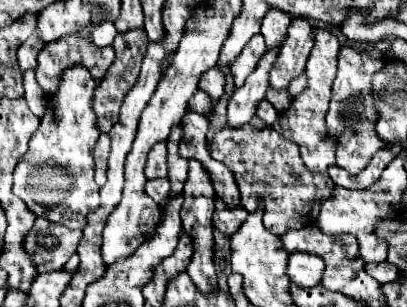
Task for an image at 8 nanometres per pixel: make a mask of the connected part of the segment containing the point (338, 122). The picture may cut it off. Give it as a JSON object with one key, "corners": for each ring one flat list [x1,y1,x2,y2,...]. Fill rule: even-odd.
{"corners":[[343,46,339,50,339,70,337,78,333,82,331,102,327,110,327,136,335,140,337,144,337,164,345,168,349,174,359,174,363,166,371,160,371,156,377,150,383,150,387,142,379,138,375,132,375,122,379,118,375,108,375,90,371,86,373,76,383,70,387,64,385,56,379,56,379,52,371,50,355,50,351,46]]}

